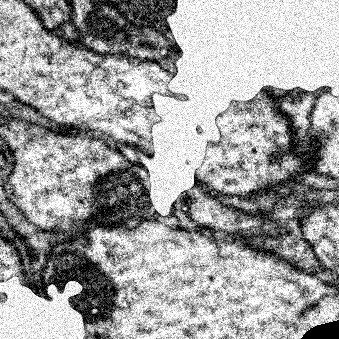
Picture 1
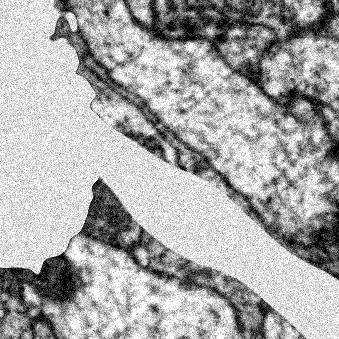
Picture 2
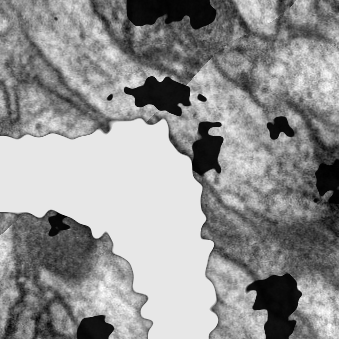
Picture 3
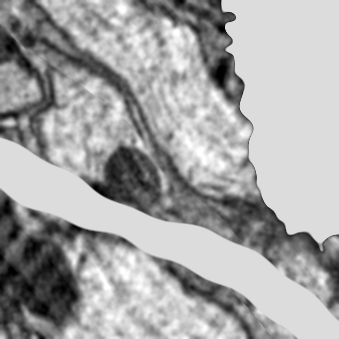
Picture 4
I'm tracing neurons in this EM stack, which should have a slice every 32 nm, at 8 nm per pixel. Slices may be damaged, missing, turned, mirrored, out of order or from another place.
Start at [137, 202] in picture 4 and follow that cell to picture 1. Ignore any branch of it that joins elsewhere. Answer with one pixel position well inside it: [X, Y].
[59, 182]

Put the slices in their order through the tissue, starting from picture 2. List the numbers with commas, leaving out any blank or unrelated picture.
2, 3, 4, 1

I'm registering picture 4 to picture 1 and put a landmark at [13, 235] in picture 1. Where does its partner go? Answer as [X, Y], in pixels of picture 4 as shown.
[1, 204]

